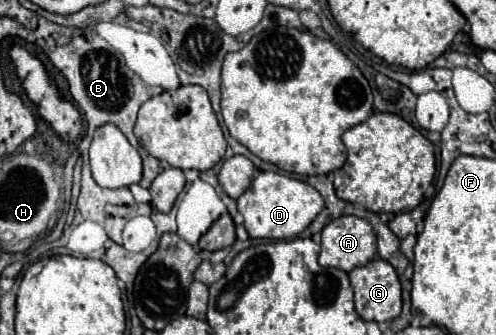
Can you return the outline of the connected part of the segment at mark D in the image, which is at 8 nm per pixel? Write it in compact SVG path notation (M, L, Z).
M261 171L251 187L237 199L237 209L245 219L245 229L253 239L291 239L299 235L323 209L323 197L319 191L299 179Z

